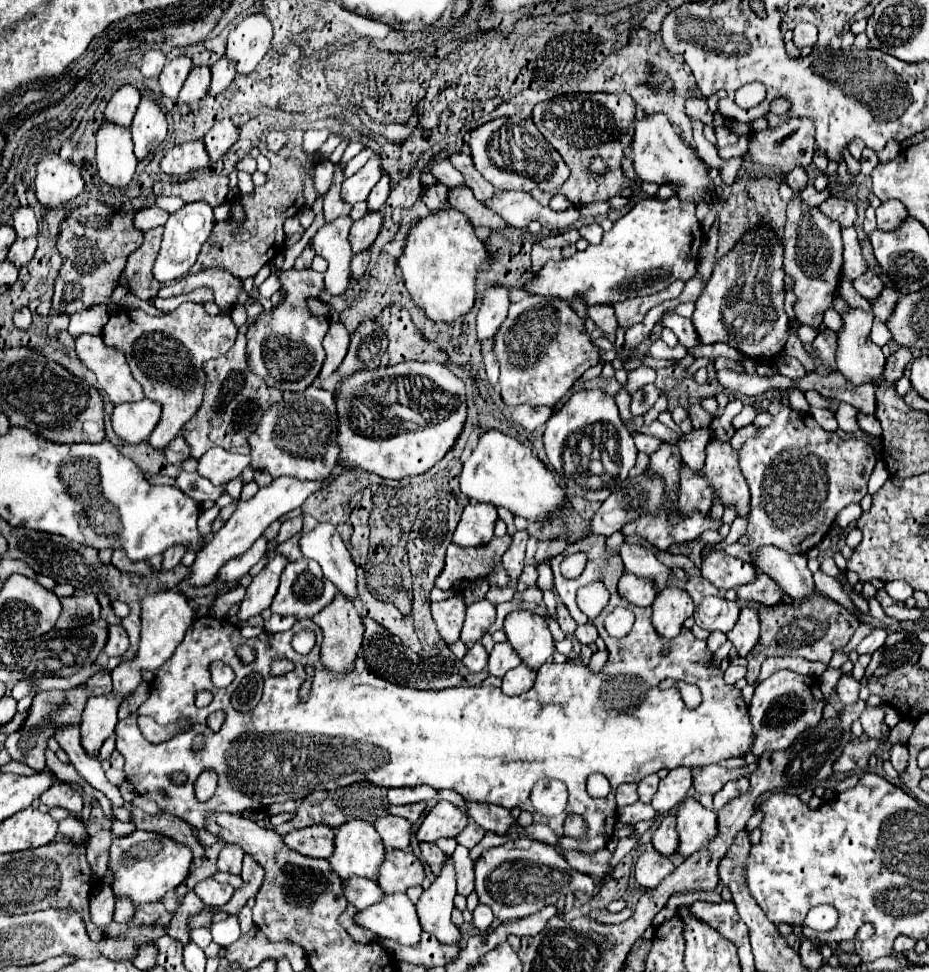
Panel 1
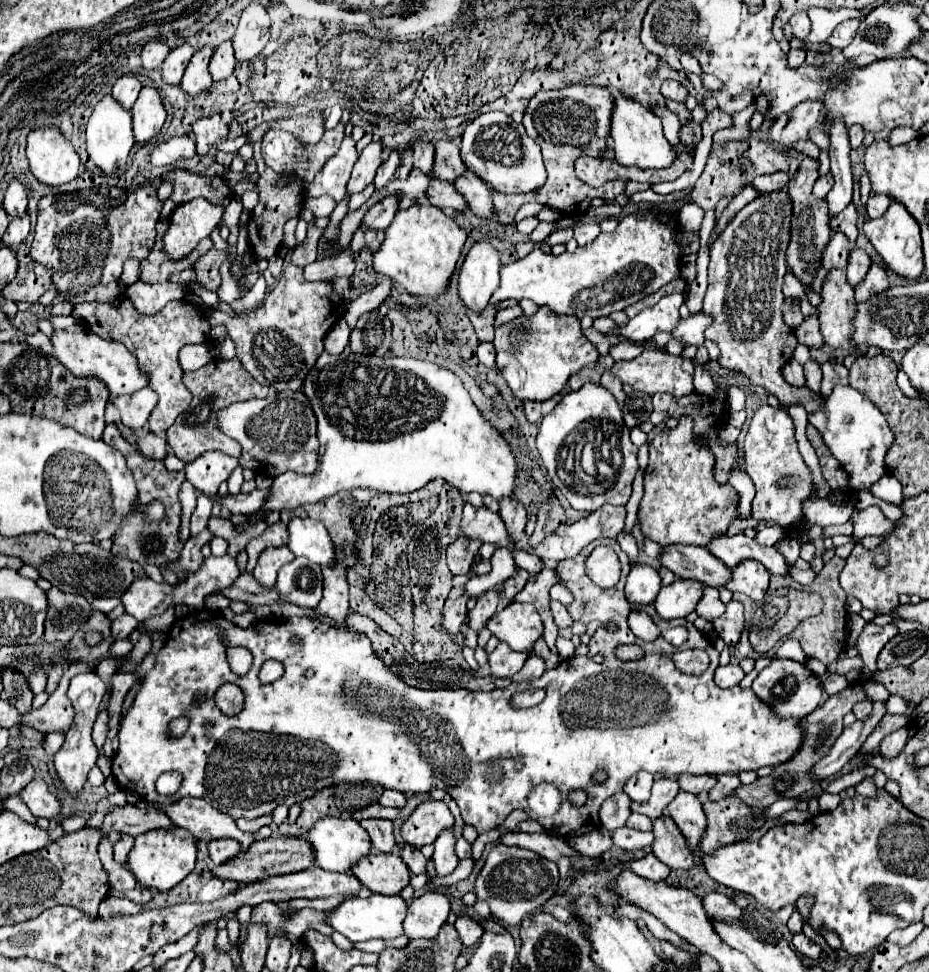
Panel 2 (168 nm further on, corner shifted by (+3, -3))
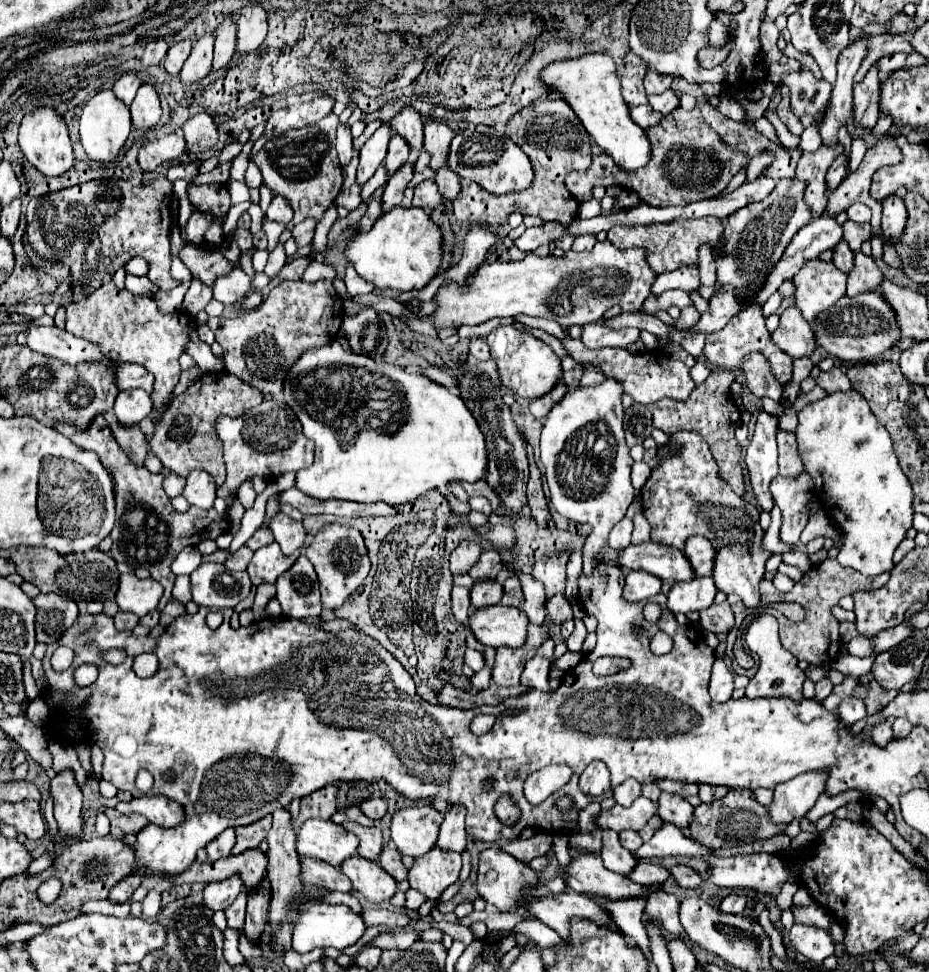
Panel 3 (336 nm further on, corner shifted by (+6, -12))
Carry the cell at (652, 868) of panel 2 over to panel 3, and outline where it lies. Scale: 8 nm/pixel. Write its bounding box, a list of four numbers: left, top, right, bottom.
[630,863,668,885]

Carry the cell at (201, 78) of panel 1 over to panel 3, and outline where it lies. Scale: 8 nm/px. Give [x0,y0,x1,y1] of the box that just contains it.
[180,33,214,83]

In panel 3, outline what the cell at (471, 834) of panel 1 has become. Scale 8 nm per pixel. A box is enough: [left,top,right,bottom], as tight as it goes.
[408,847,460,899]

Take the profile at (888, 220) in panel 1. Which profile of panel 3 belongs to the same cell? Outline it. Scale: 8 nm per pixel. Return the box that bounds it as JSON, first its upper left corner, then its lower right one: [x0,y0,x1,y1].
[848,203,870,223]

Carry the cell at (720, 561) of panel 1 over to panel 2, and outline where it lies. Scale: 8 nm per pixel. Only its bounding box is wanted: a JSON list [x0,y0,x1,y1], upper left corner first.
[661,544,731,586]

